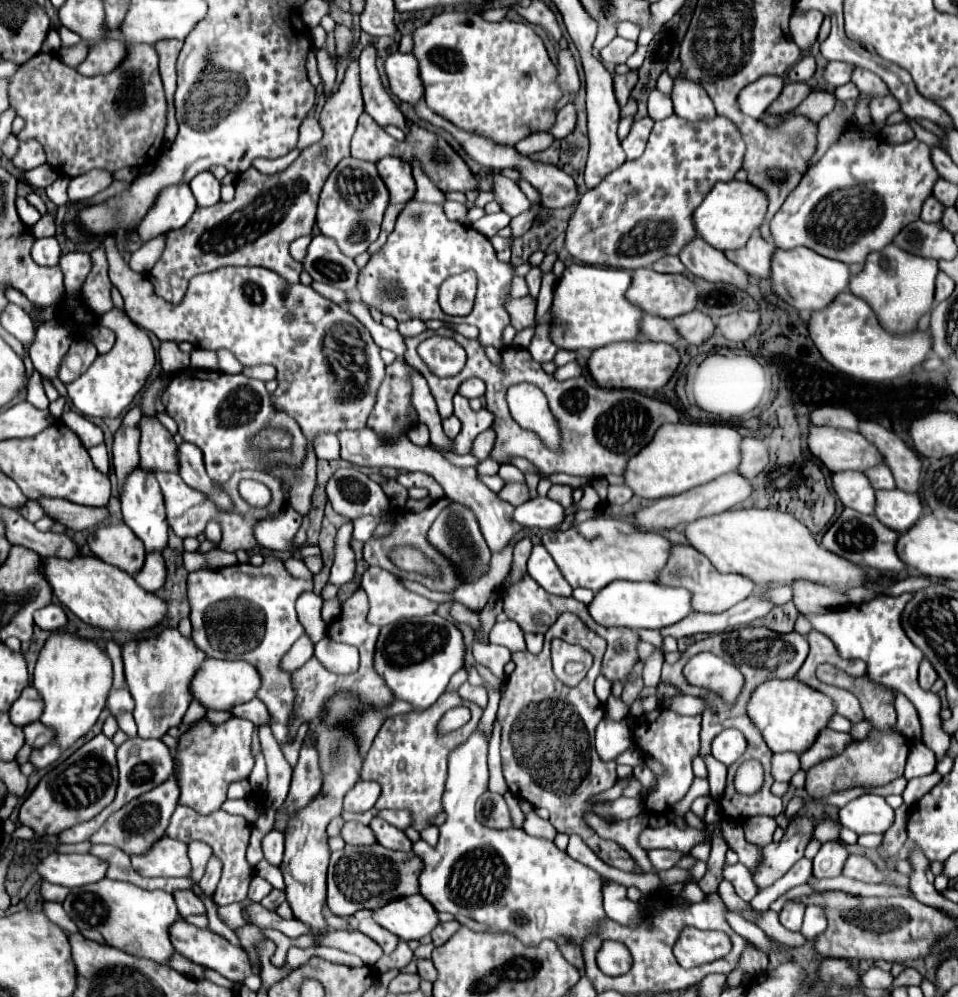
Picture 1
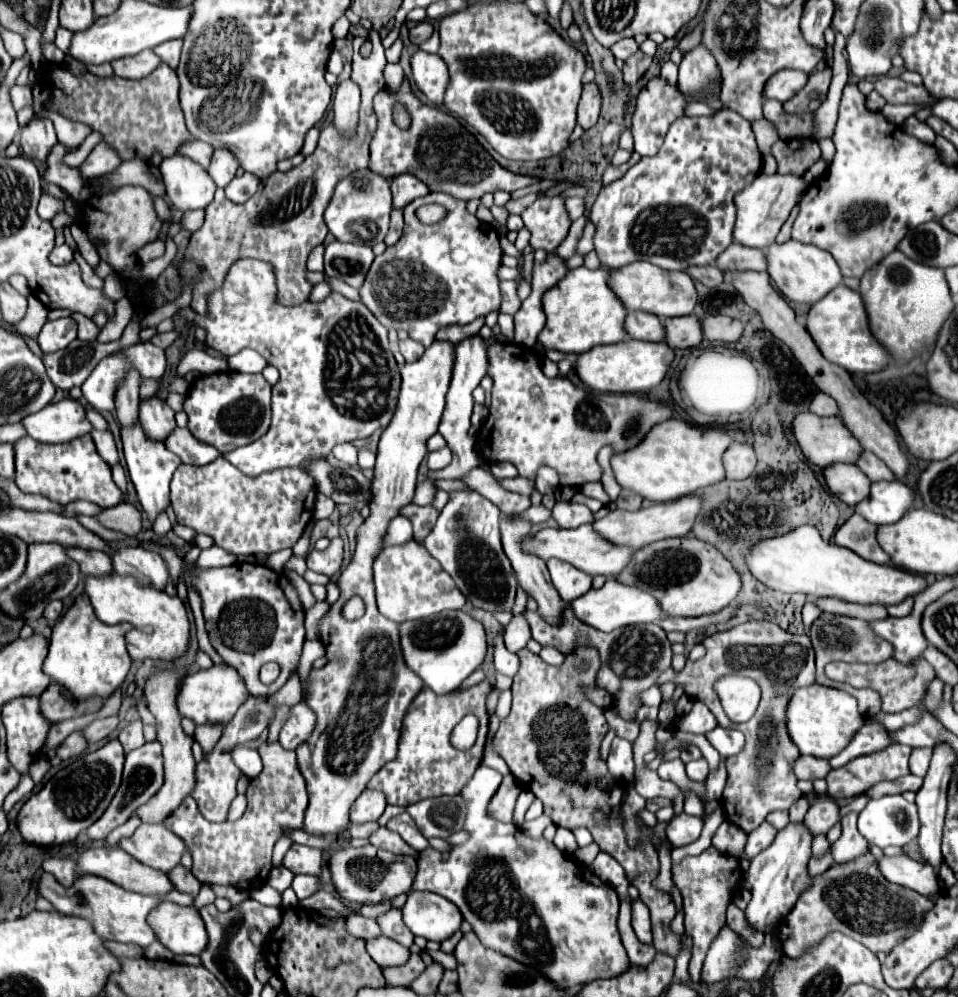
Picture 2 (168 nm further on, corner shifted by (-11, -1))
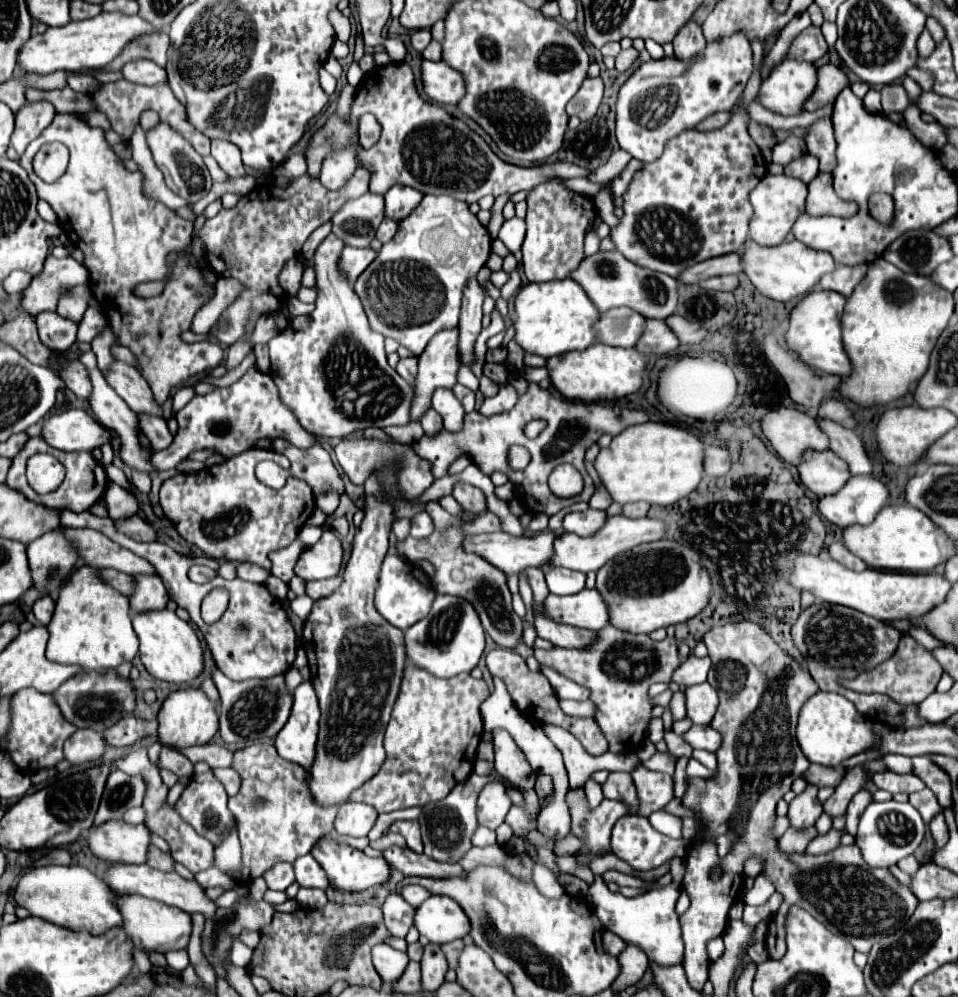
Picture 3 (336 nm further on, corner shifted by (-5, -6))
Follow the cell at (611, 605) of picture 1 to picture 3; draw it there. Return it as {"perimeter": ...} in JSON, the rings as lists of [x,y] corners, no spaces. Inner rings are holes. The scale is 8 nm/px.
{"perimeter":[[[582,589],[576,595],[548,595],[546,613],[560,623],[598,631],[610,625],[610,607],[596,589]]]}

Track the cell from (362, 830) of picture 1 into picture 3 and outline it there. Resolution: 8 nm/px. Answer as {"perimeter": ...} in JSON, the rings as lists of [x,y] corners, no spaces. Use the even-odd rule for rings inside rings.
{"perimeter":[[[390,847],[384,853],[384,859],[398,869],[404,875],[416,875],[416,877],[452,877],[460,875],[462,867],[458,863],[442,863],[434,861],[426,855],[418,855],[406,847]]]}

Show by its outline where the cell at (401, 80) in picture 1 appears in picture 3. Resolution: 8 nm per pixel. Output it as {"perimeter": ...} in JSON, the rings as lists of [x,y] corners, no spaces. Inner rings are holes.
{"perimeter":[[[424,59],[420,63],[420,75],[424,93],[438,105],[456,105],[458,97],[464,95],[462,75],[450,69],[444,61],[434,63]]]}

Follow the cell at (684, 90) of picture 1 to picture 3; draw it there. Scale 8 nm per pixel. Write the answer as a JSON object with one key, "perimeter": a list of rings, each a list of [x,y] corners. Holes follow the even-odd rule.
{"perimeter":[[[694,21],[686,23],[674,37],[672,45],[674,45],[674,57],[678,57],[680,61],[690,61],[702,55],[702,51],[706,49],[706,41],[700,25],[696,25]]]}

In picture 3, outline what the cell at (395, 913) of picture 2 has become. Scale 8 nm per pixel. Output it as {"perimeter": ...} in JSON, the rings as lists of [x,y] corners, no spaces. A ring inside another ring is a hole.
{"perimeter":[[[390,893],[386,903],[382,905],[384,911],[384,923],[386,929],[390,931],[392,937],[404,939],[408,929],[412,927],[412,915],[414,915],[414,907],[410,907],[400,895]]]}

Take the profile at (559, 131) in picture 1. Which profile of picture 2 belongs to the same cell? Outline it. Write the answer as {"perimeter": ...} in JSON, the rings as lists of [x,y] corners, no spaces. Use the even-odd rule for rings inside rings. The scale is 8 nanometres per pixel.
{"perimeter":[[[596,82],[584,84],[582,98],[578,104],[578,124],[584,130],[588,130],[596,124],[598,114],[600,114],[600,106],[602,106],[602,96],[600,96],[600,88],[596,86]]]}

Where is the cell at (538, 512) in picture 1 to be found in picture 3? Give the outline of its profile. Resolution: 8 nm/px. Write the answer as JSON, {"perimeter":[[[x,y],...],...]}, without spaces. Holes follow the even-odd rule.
{"perimeter":[[[588,509],[588,511],[582,511],[582,513],[572,511],[564,517],[564,531],[588,537],[588,535],[596,533],[602,527],[604,521],[606,521],[604,511],[596,511],[596,509]]]}

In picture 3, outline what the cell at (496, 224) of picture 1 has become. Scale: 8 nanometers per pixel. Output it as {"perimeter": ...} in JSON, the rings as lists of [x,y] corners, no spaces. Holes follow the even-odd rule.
{"perimeter":[[[514,217],[514,219],[510,219],[510,221],[504,221],[498,239],[500,239],[512,253],[516,253],[516,251],[520,251],[520,245],[522,245],[522,241],[524,241],[524,233],[526,233],[524,221],[518,219],[518,217]]]}

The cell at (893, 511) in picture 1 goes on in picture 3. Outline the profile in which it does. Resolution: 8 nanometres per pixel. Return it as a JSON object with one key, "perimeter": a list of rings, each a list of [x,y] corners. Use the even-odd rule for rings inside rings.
{"perimeter":[[[852,477],[842,491],[822,497],[818,511],[834,525],[870,525],[882,507],[886,507],[890,493],[886,485],[874,477]]]}

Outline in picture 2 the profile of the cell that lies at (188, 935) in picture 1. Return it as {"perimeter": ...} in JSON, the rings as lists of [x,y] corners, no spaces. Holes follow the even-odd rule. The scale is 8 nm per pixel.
{"perimeter":[[[158,904],[148,914],[148,924],[160,944],[174,954],[200,954],[208,944],[202,916],[194,906]]]}

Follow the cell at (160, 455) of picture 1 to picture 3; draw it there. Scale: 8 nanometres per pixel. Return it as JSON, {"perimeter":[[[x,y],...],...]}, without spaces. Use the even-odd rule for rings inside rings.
{"perimeter":[[[116,361],[110,369],[106,381],[112,385],[112,389],[126,401],[126,405],[136,415],[152,415],[152,417],[164,417],[162,407],[154,401],[150,385],[144,381],[142,373],[122,361]]]}

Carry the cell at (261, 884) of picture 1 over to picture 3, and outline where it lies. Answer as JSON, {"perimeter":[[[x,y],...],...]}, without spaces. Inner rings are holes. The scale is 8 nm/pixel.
{"perimeter":[[[278,863],[262,877],[266,879],[268,889],[274,889],[274,891],[286,891],[294,883],[294,871],[290,863]]]}

